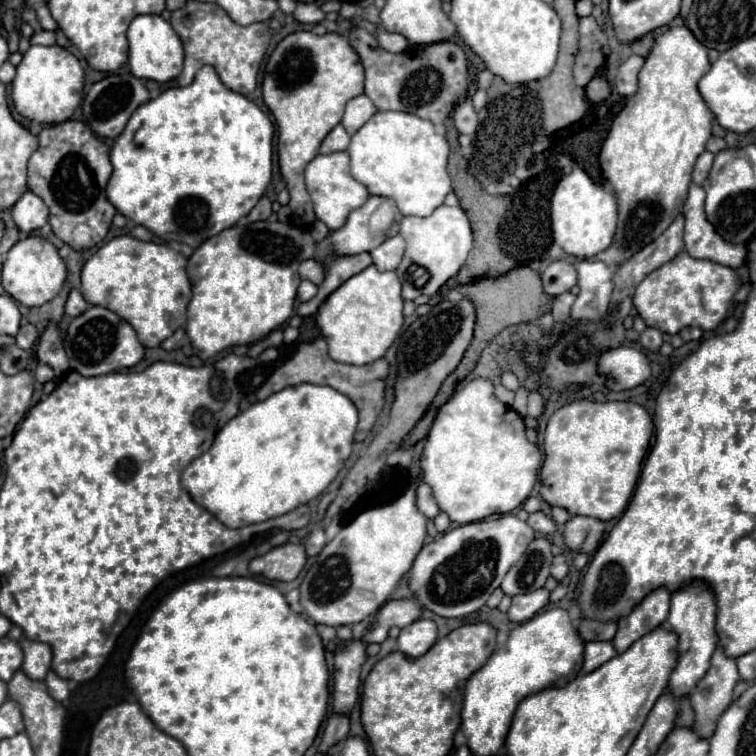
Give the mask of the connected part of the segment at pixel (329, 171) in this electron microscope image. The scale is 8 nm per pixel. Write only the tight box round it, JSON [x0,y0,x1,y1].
[305,153,369,231]

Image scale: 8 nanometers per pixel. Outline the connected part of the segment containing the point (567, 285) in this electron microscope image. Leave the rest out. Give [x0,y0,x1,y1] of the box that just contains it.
[541,261,577,297]

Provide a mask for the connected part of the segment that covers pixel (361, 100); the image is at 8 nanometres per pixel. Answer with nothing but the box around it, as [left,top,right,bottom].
[341,95,377,135]

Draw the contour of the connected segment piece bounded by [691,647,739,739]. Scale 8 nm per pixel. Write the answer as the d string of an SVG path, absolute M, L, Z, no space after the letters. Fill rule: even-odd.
M717 647L711 659L711 669L691 693L691 709L695 713L695 723L691 729L697 731L701 739L711 739L717 719L731 705L733 687L737 681L739 673L735 659L727 657L723 649Z

